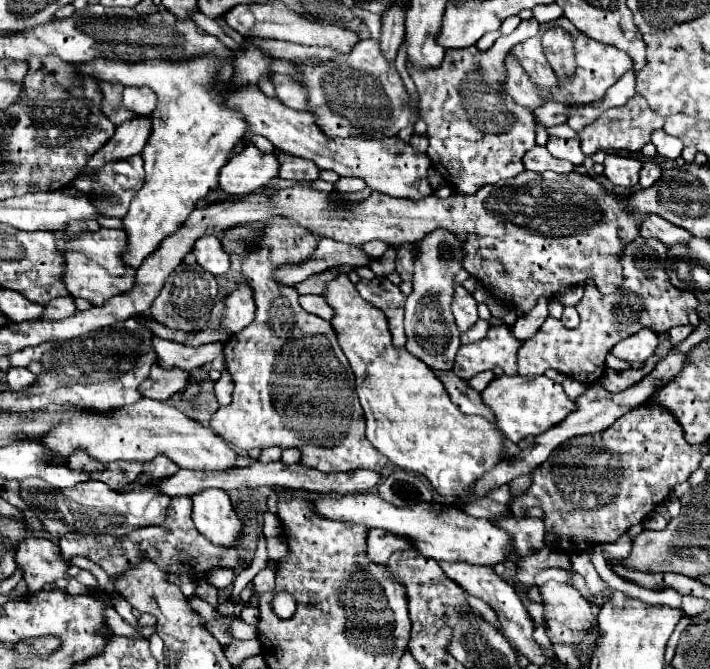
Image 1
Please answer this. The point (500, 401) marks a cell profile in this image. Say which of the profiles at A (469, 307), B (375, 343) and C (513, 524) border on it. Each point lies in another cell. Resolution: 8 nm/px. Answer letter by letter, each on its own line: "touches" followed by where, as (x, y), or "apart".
A: apart
B: touches (498, 430)
C: apart

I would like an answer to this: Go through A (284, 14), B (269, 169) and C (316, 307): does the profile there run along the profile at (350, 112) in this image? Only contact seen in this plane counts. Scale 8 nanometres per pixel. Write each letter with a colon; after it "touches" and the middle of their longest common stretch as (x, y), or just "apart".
A: touches (353, 48)
B: apart
C: apart

